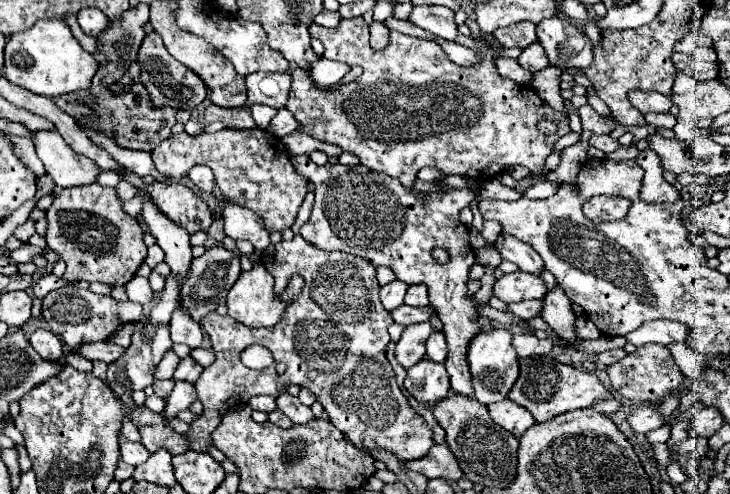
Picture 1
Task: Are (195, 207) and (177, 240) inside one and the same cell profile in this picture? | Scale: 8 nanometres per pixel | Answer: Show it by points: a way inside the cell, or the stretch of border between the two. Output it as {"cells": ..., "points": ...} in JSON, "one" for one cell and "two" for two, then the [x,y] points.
{"cells":"two","points":[[153,202],[156,208],[159,208],[160,212],[164,213],[164,216],[167,216],[174,224],[180,225],[191,235]]}

